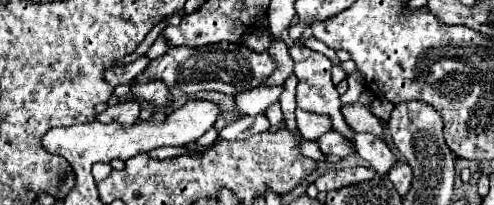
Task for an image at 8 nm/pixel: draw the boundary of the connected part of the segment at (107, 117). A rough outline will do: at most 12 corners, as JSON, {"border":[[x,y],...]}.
{"border":[[123,101],[97,117],[101,123],[133,125],[139,103]]}

